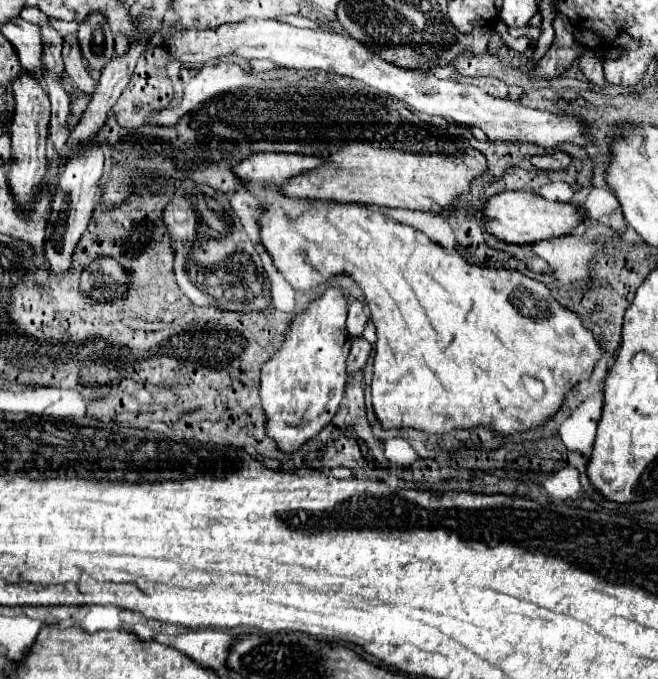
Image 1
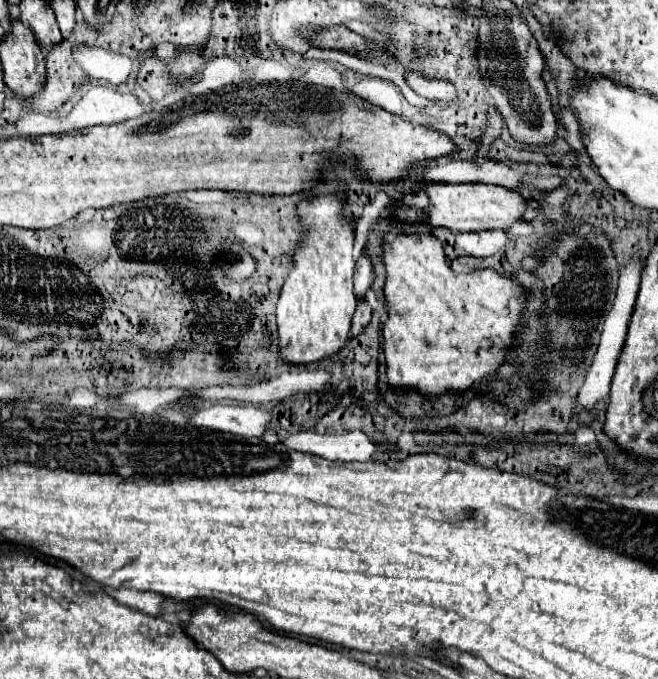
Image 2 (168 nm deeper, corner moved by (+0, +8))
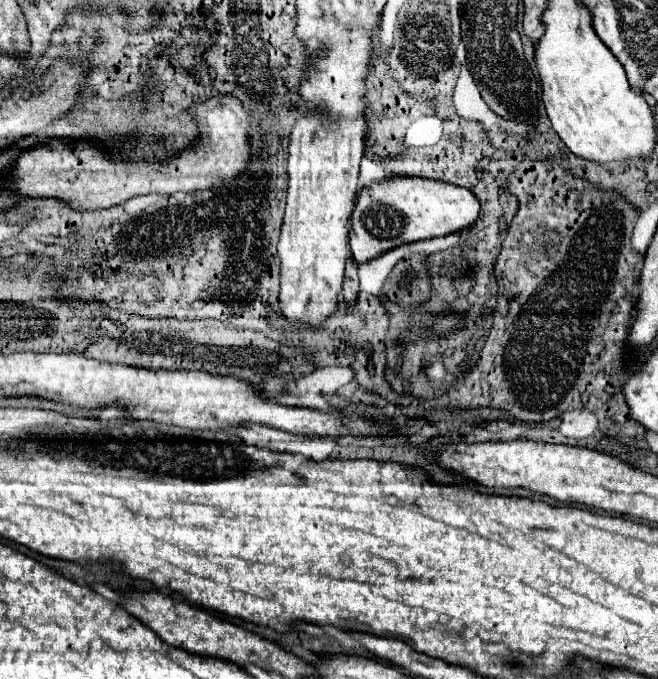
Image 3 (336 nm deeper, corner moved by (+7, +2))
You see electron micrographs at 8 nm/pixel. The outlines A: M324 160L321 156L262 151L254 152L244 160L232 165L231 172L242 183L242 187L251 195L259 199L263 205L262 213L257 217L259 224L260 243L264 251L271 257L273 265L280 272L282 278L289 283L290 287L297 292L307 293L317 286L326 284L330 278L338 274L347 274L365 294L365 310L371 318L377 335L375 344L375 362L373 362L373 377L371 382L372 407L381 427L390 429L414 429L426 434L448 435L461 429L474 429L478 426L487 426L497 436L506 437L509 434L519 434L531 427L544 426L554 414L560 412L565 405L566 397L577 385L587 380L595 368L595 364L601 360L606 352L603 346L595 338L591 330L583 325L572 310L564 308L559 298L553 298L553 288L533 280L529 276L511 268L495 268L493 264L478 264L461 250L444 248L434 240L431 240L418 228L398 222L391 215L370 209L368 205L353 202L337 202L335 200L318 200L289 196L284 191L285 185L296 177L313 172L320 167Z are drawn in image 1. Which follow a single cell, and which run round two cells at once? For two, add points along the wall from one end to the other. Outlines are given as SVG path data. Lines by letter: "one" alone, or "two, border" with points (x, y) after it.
A: one

